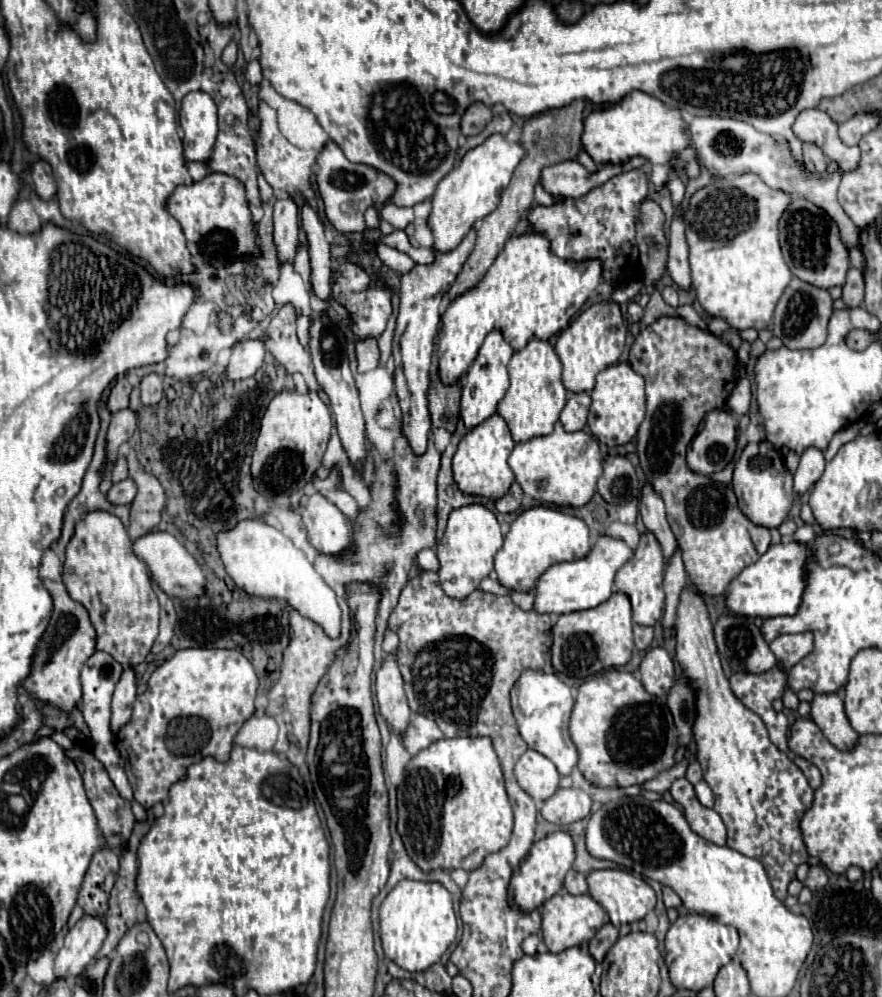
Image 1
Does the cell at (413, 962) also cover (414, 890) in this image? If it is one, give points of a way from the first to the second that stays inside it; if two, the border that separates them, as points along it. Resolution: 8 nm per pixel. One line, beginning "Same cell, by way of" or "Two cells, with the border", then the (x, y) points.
Same cell, by way of (408, 953), (405, 946), (400, 930)

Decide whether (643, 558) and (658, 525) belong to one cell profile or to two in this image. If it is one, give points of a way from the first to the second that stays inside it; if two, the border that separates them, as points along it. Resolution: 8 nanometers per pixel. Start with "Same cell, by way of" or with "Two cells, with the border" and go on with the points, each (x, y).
Two cells, with the border (644, 530), (650, 531), (652, 532), (652, 534), (654, 534), (654, 536), (656, 536), (658, 542), (661, 544), (663, 555), (665, 556), (665, 561)

